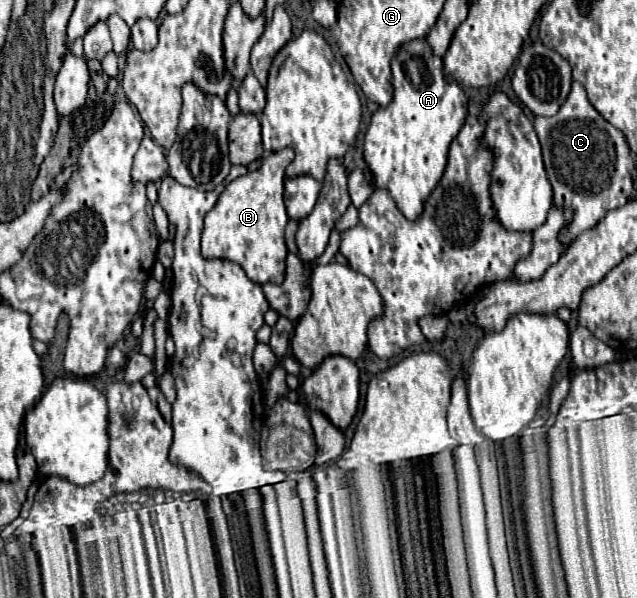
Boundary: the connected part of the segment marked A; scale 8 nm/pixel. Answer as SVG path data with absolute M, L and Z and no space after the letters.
M413 40L405 44L393 58L391 72L393 72L393 100L385 110L381 108L373 114L365 134L363 158L373 174L375 188L389 190L401 214L409 220L417 220L421 216L425 200L429 198L429 194L443 176L449 144L459 134L467 116L467 98L459 84L445 80L443 62L439 56L431 54L431 48L425 40Z

